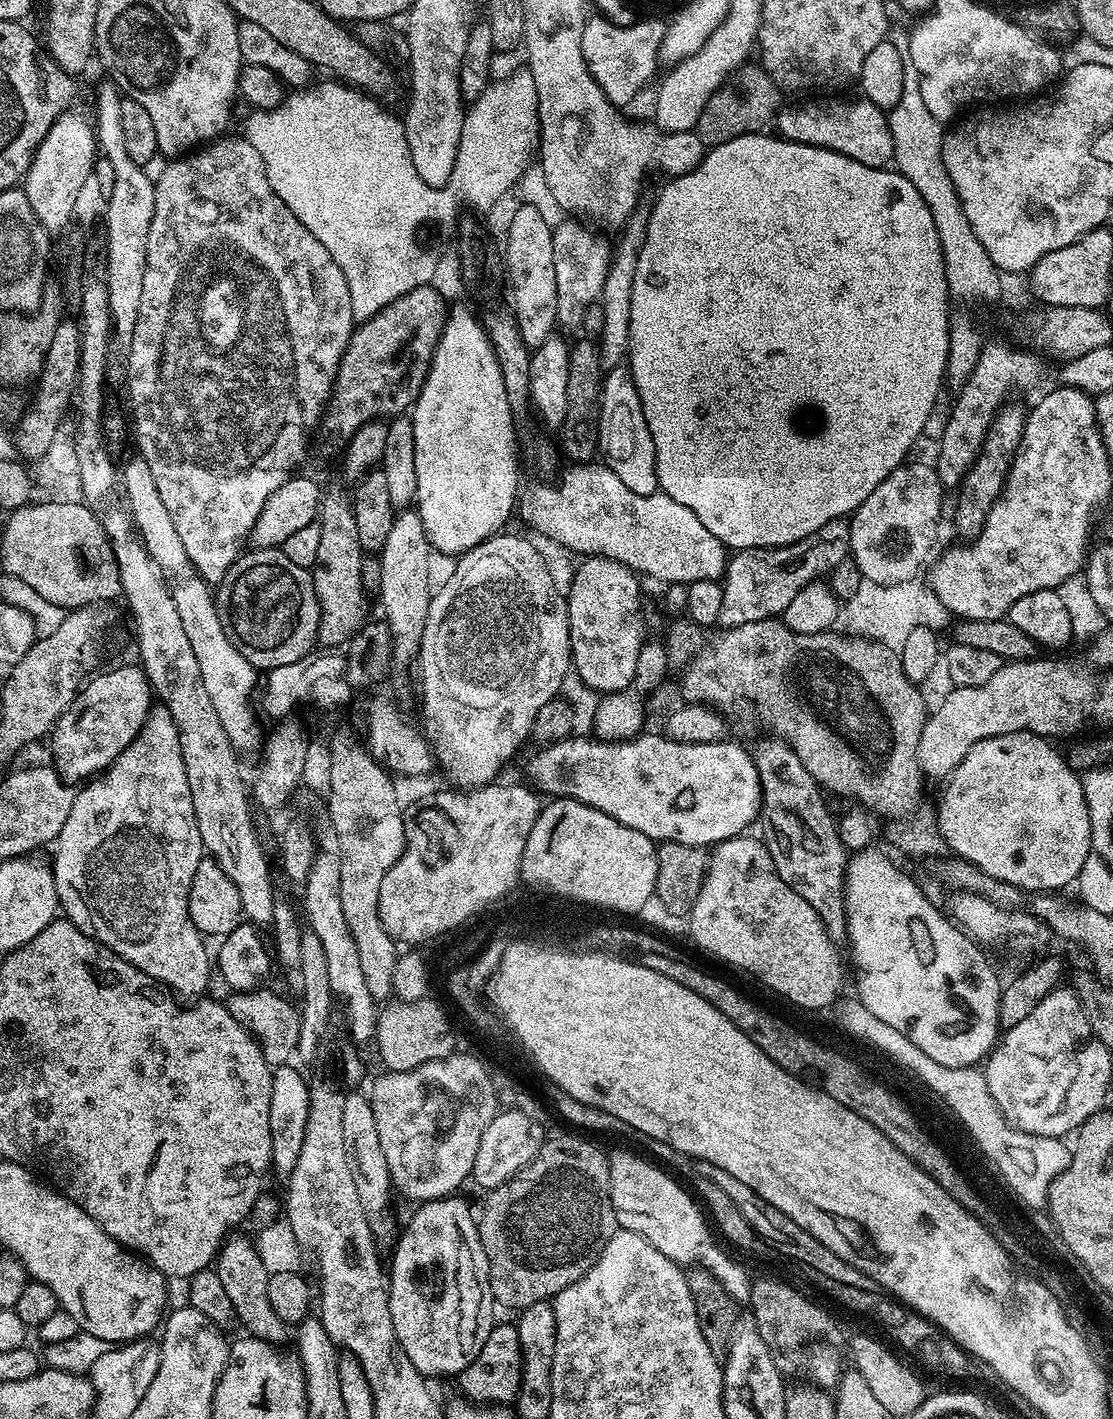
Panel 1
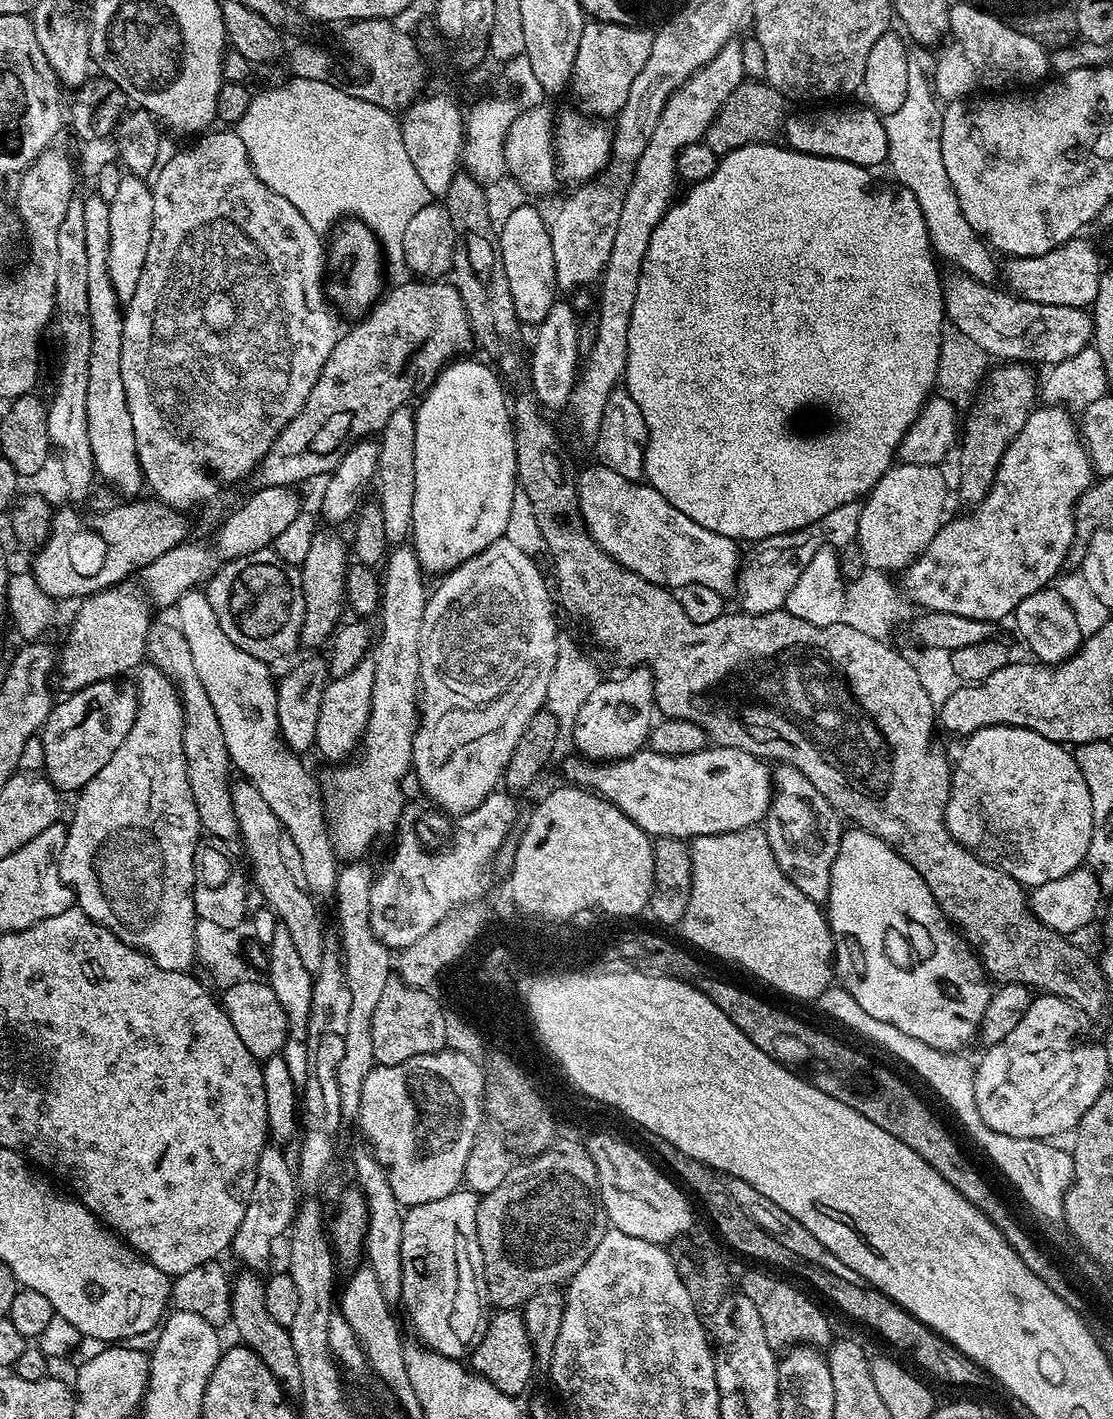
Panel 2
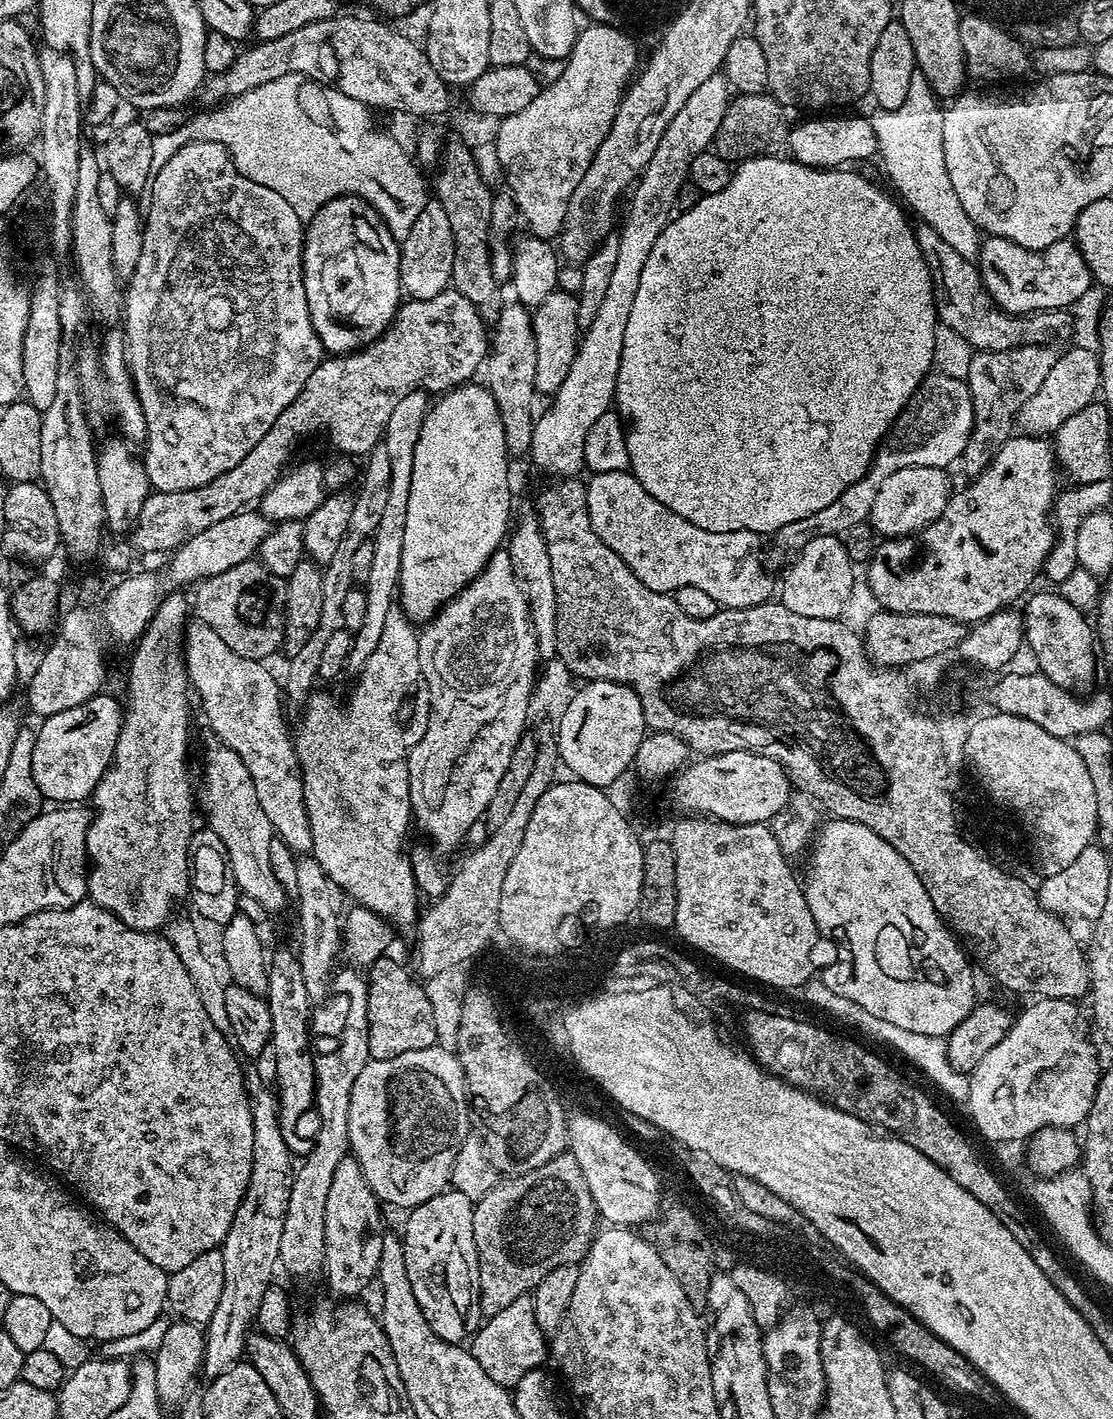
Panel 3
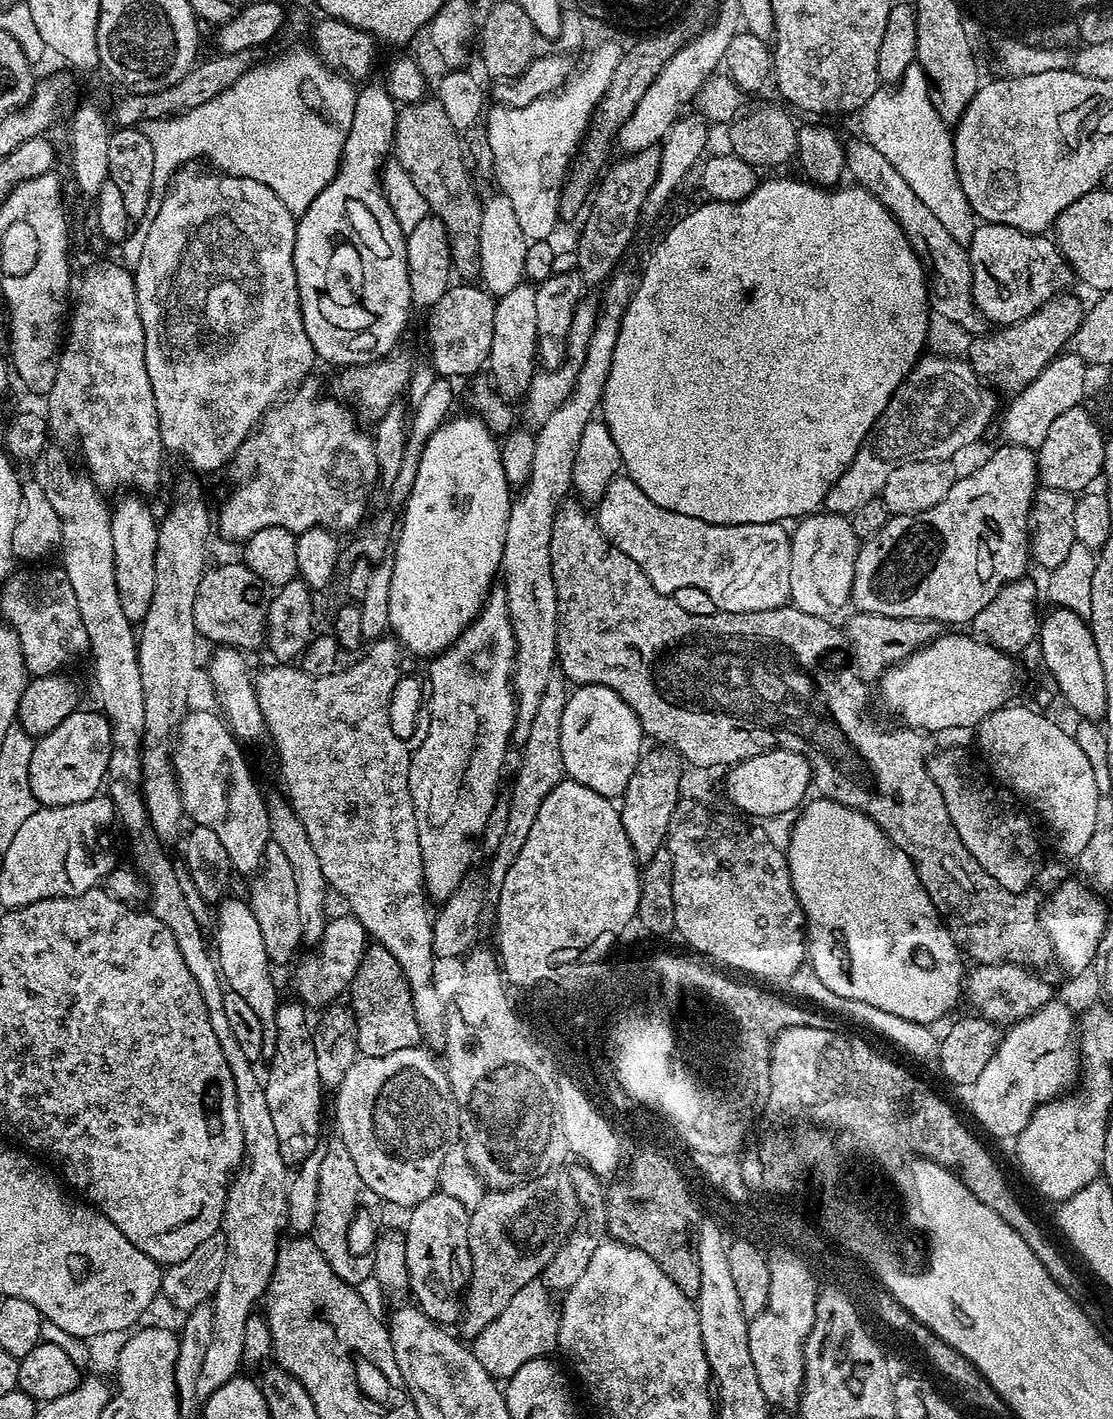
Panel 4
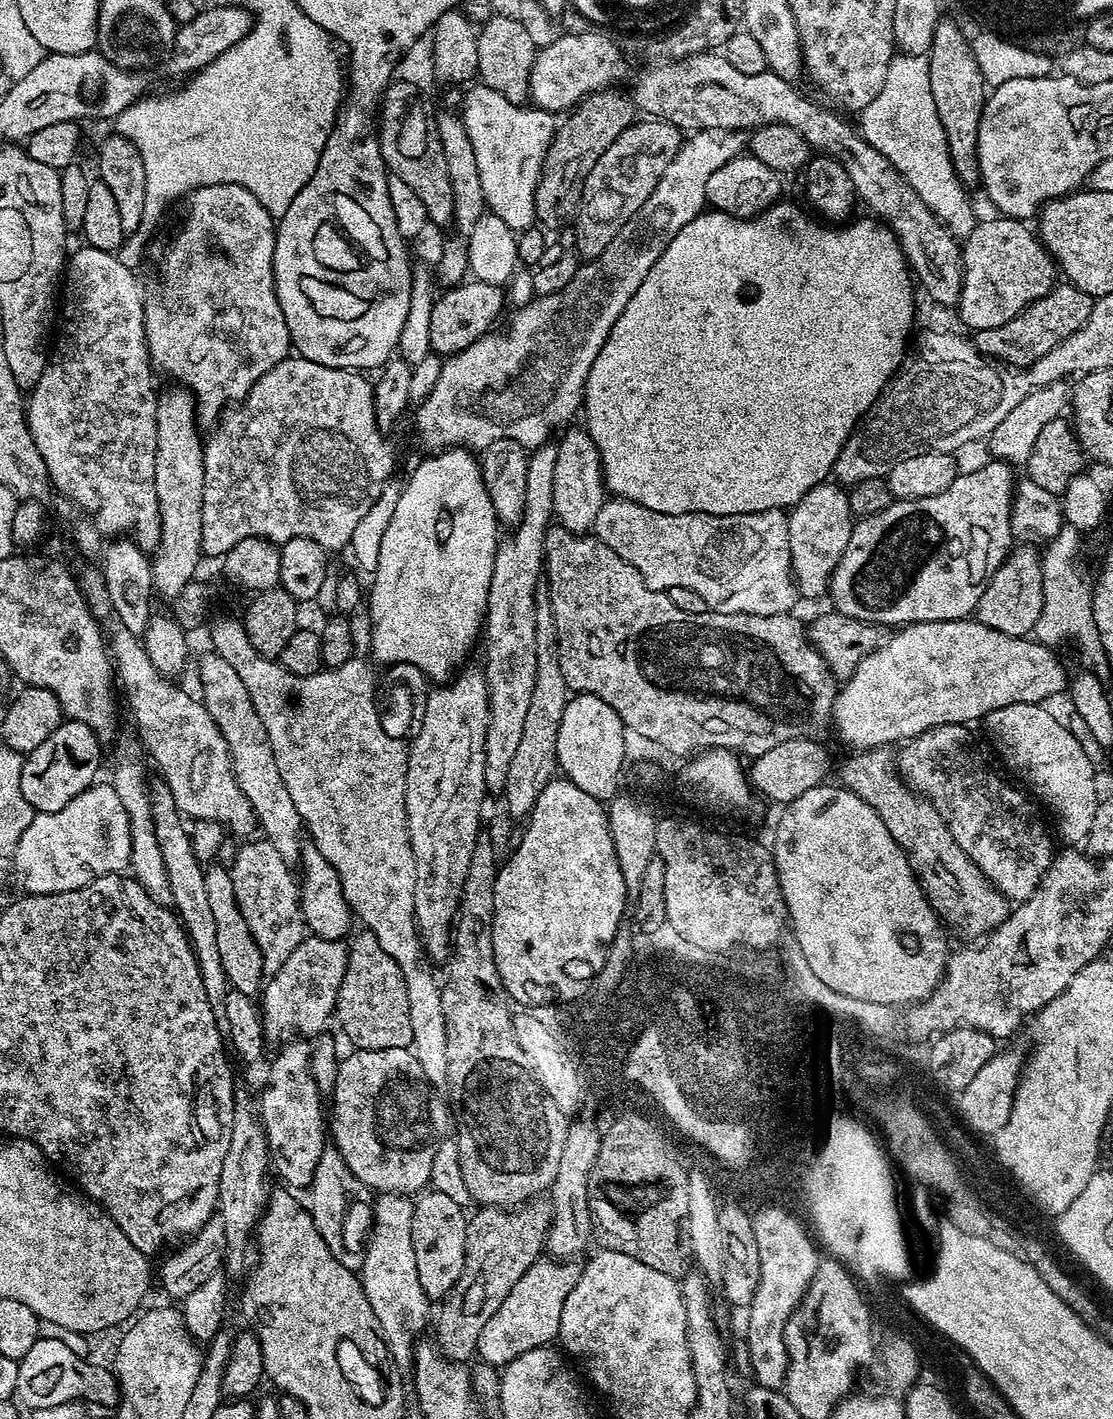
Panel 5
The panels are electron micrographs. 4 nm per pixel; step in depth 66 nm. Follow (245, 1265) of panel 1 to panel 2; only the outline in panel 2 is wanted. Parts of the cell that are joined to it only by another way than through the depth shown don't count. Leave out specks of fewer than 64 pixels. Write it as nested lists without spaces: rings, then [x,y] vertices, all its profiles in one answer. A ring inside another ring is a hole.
[[[241,1271],[241,1276],[231,1281],[232,1285],[232,1314],[230,1324],[236,1327],[240,1335],[239,1343],[243,1347],[254,1350],[262,1362],[274,1374],[274,1378],[280,1385],[288,1390],[296,1390],[300,1387],[300,1371],[298,1370],[298,1354],[294,1354],[294,1342],[290,1338],[287,1328],[282,1327],[266,1310],[266,1290],[264,1280],[255,1271]]]

